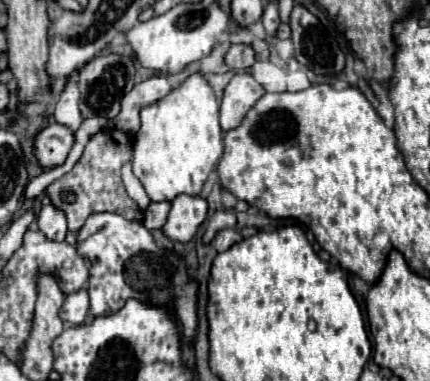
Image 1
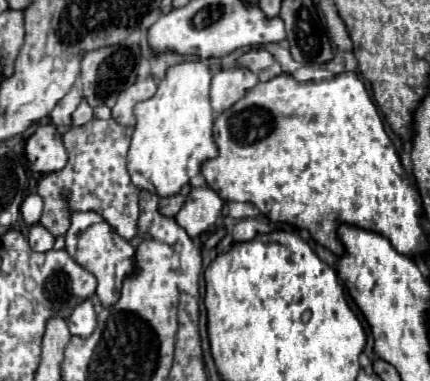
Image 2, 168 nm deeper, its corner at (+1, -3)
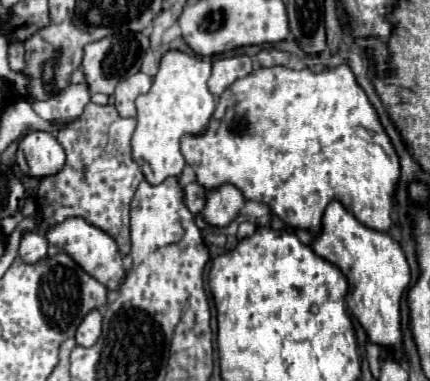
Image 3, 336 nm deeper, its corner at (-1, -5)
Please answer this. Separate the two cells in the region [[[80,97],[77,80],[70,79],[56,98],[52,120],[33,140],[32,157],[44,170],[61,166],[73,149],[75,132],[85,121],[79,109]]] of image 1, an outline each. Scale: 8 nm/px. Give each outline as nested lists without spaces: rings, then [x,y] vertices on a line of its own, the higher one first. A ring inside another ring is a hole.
[[[70,79],[64,87],[64,91],[58,94],[56,98],[54,113],[51,117],[52,121],[66,125],[76,132],[81,127],[82,122],[85,121],[81,117],[79,109],[79,99],[81,97],[78,88],[77,80]]]
[[[50,120],[33,142],[33,159],[44,170],[48,170],[61,166],[69,157],[75,142],[75,132],[66,125]]]

